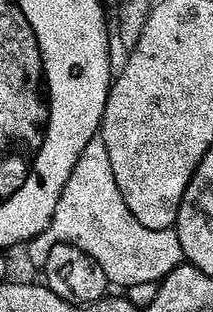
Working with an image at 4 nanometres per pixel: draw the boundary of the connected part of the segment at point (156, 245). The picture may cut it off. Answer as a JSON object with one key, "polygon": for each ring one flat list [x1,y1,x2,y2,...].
{"polygon":[[101,137,92,140,88,149,84,149,80,161,76,161,76,169,72,169,72,177,68,185,64,185,60,205,56,205,56,213,48,229,32,240,28,250,35,262,42,265,58,244,70,244,90,255,104,269,115,288,161,284,184,263,177,230,144,229,144,225,132,217,132,209,128,209,116,185,116,173,112,173,108,145,104,145]]}

